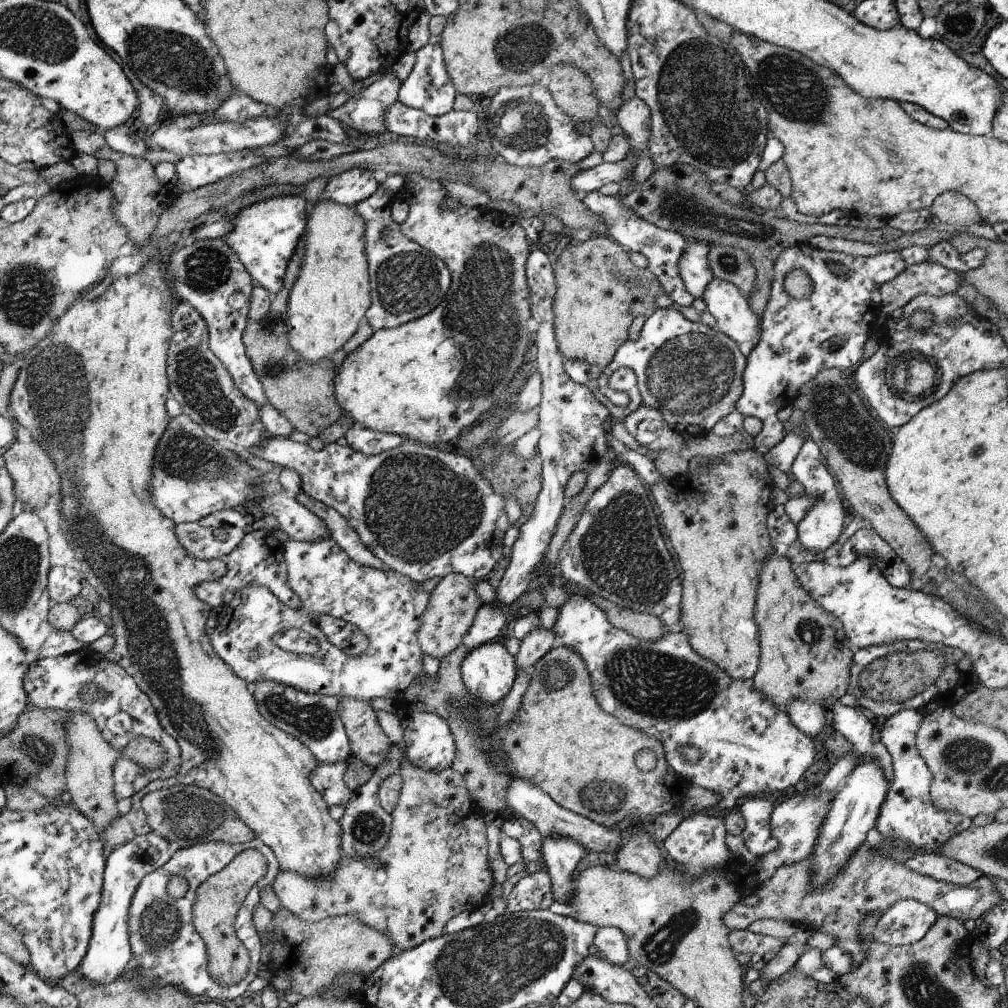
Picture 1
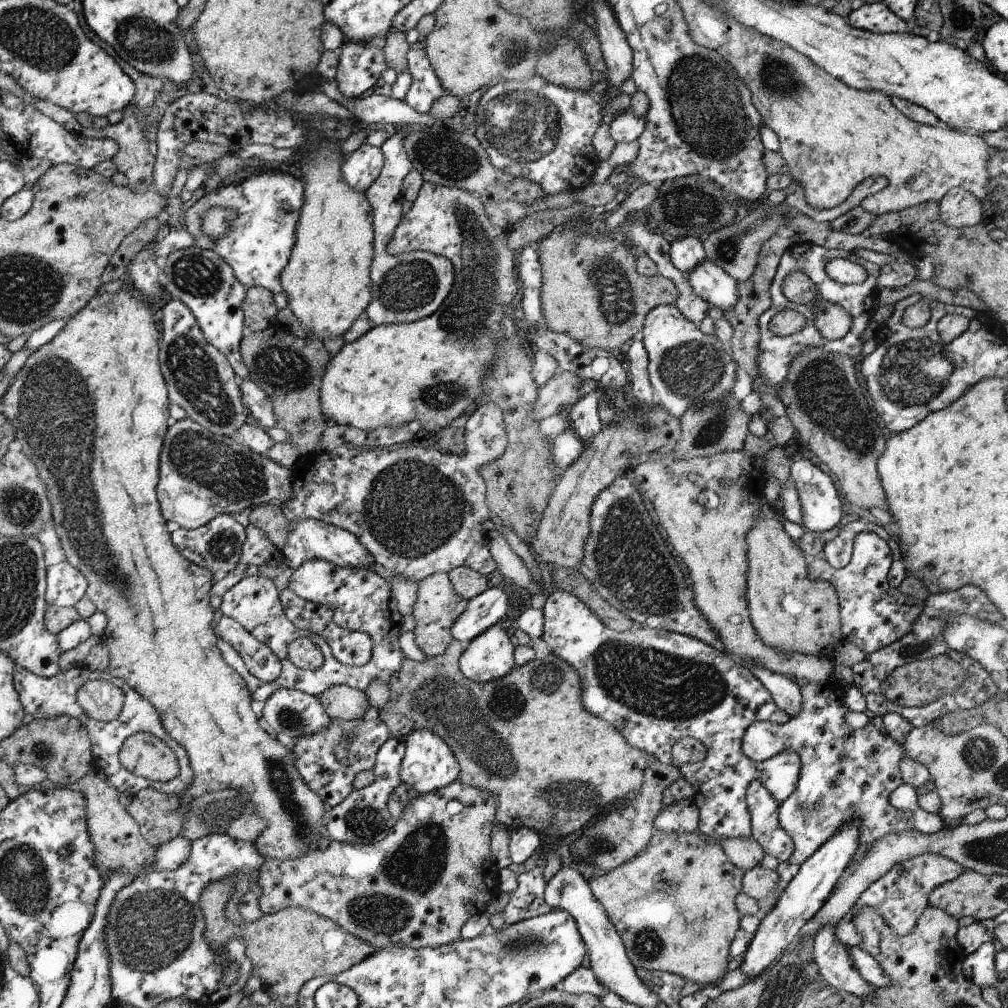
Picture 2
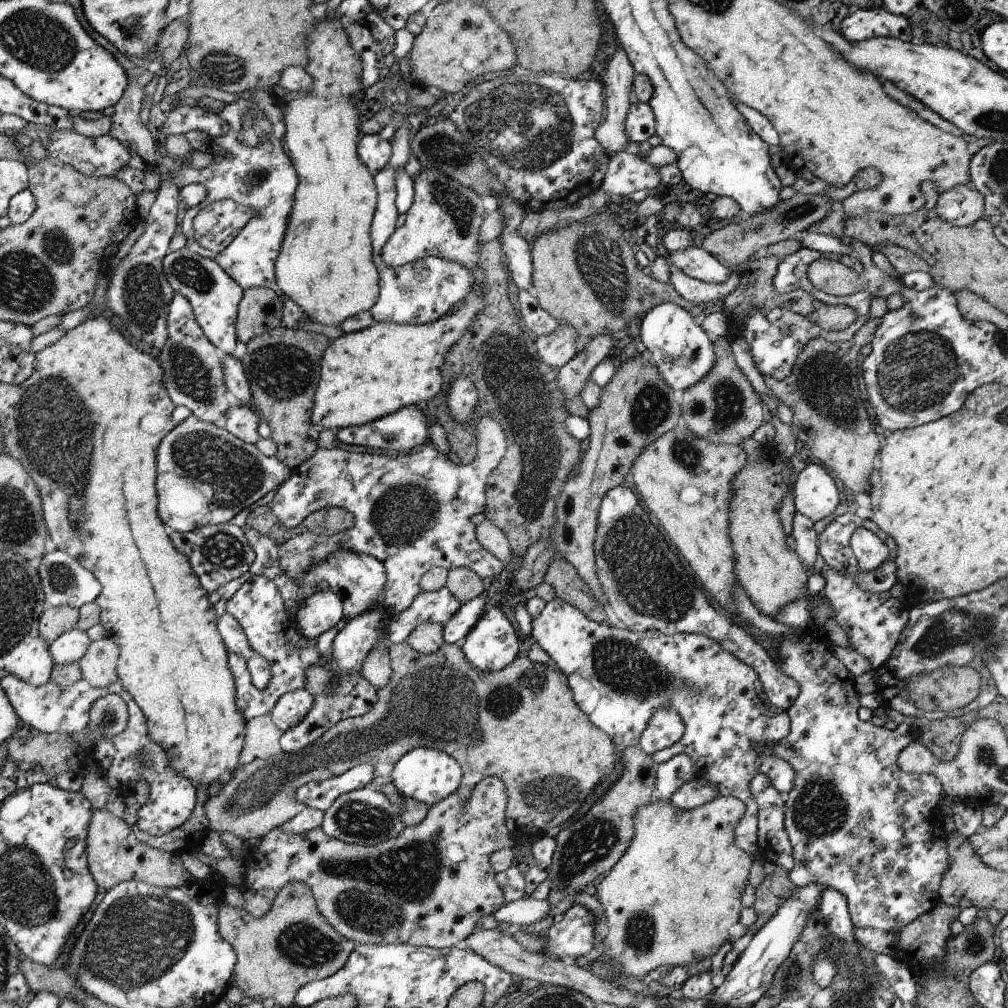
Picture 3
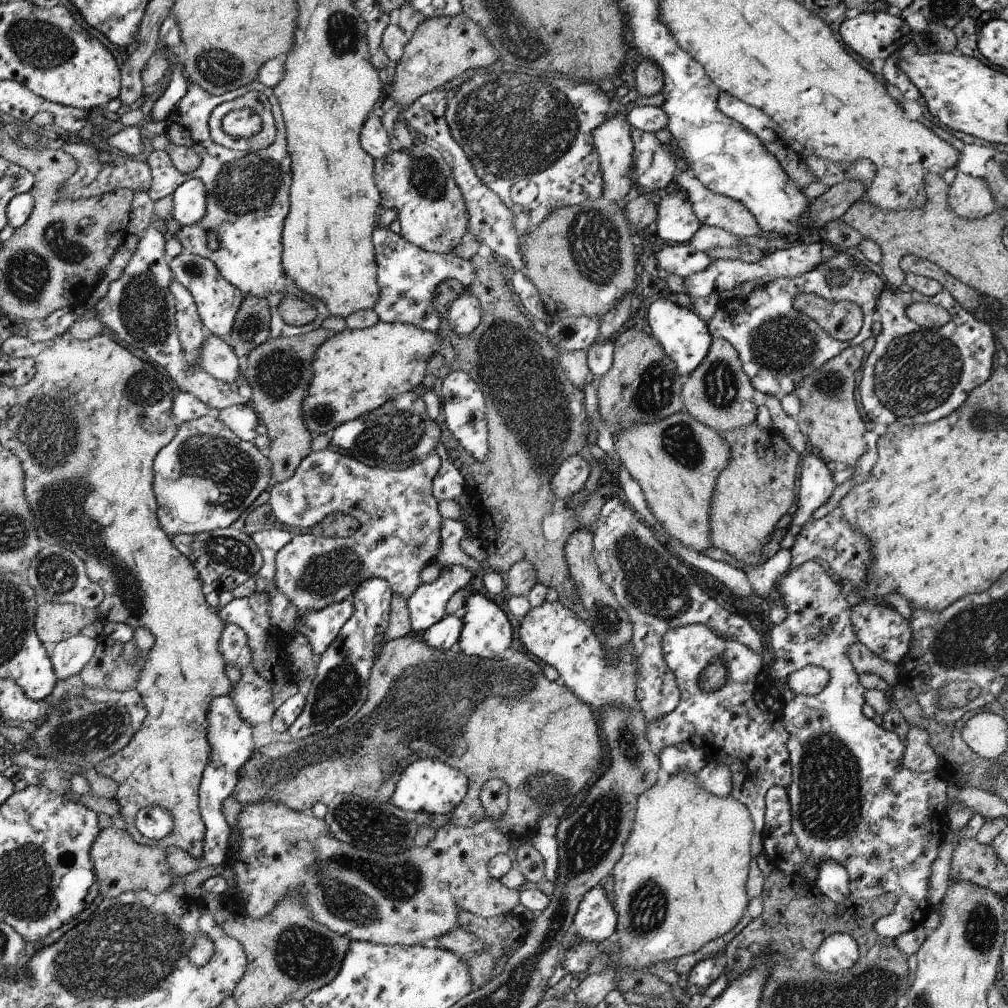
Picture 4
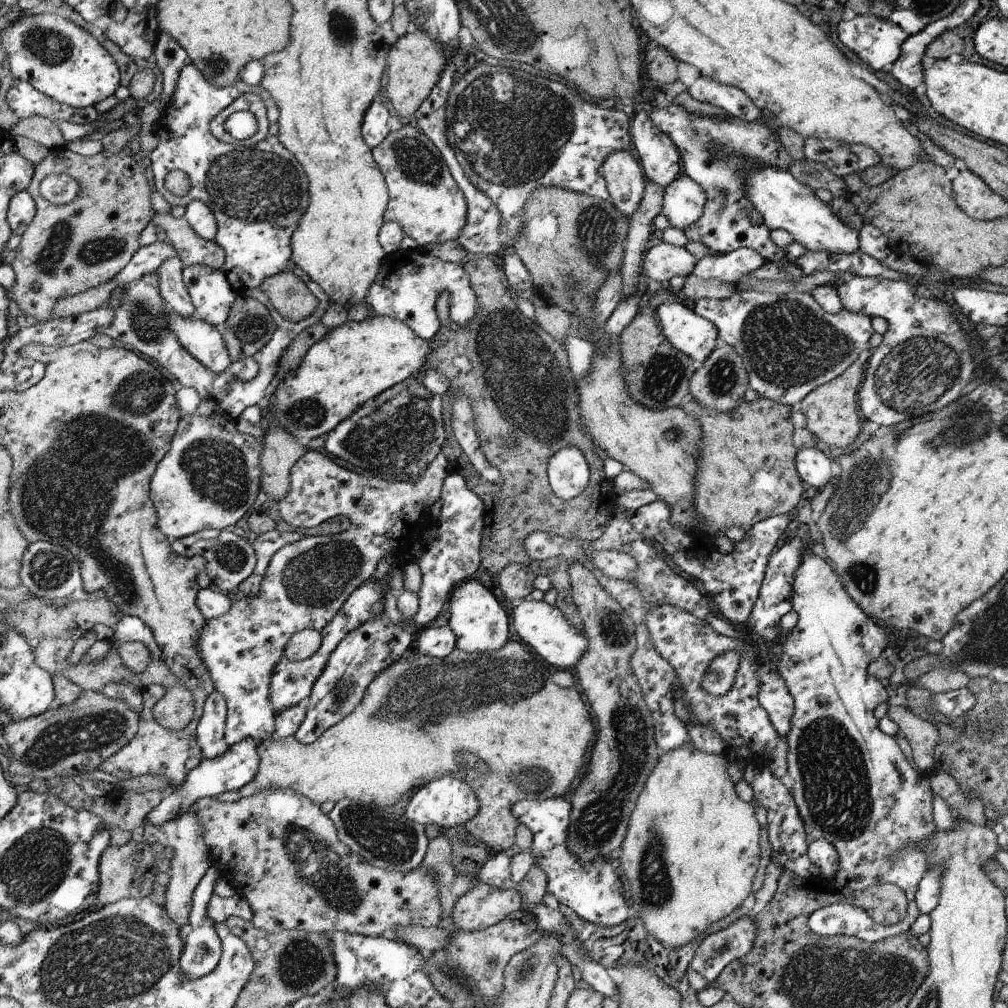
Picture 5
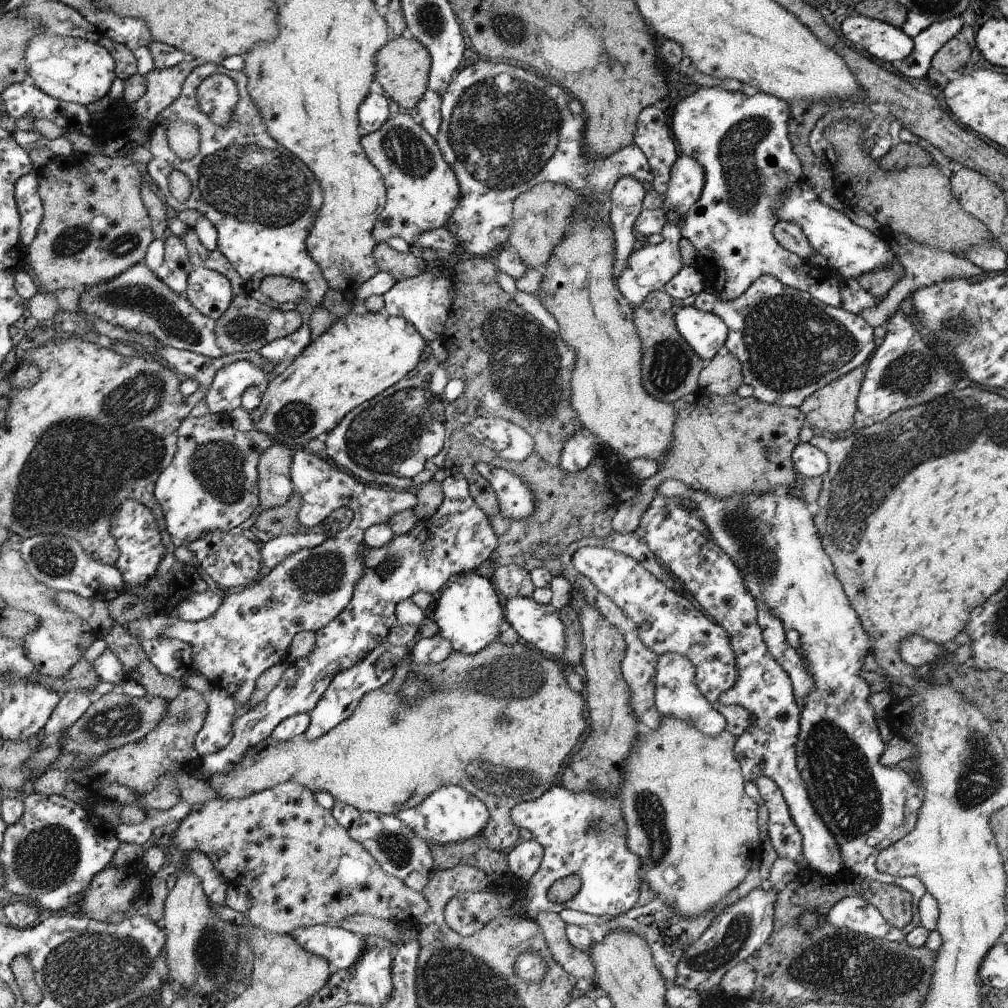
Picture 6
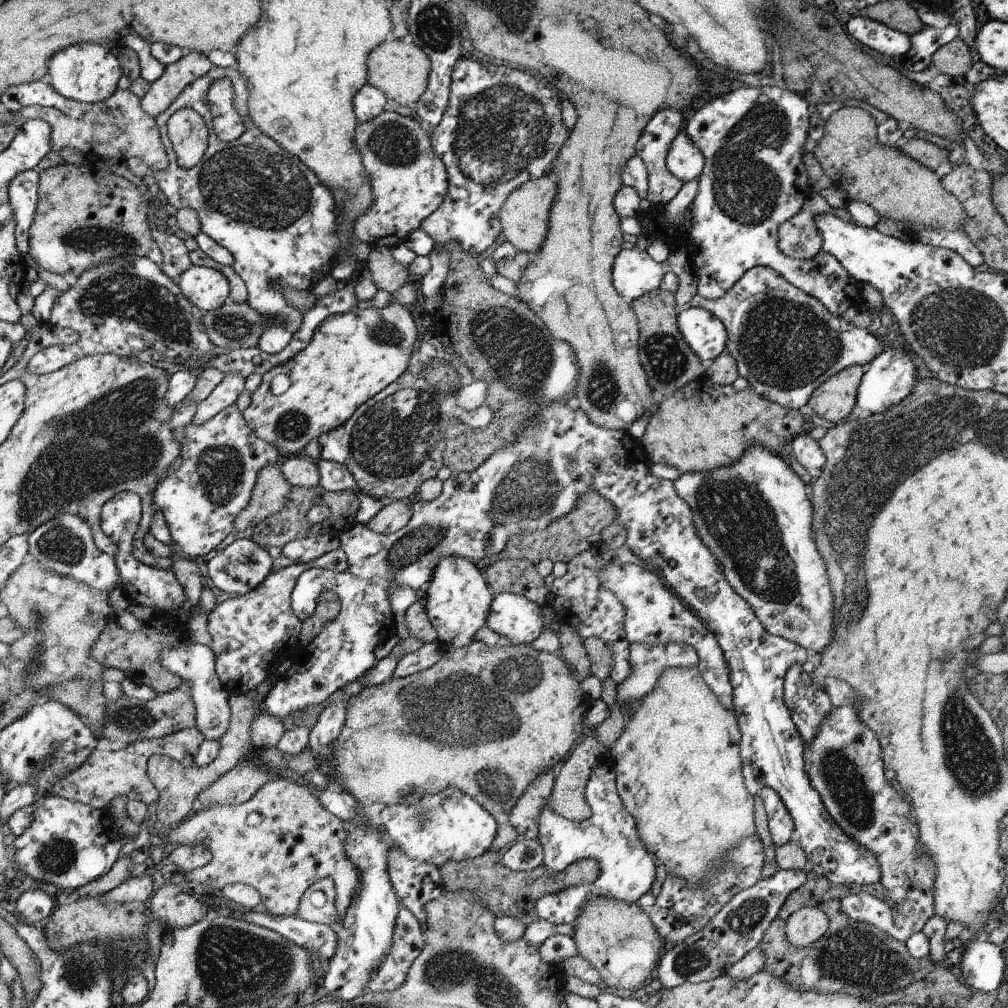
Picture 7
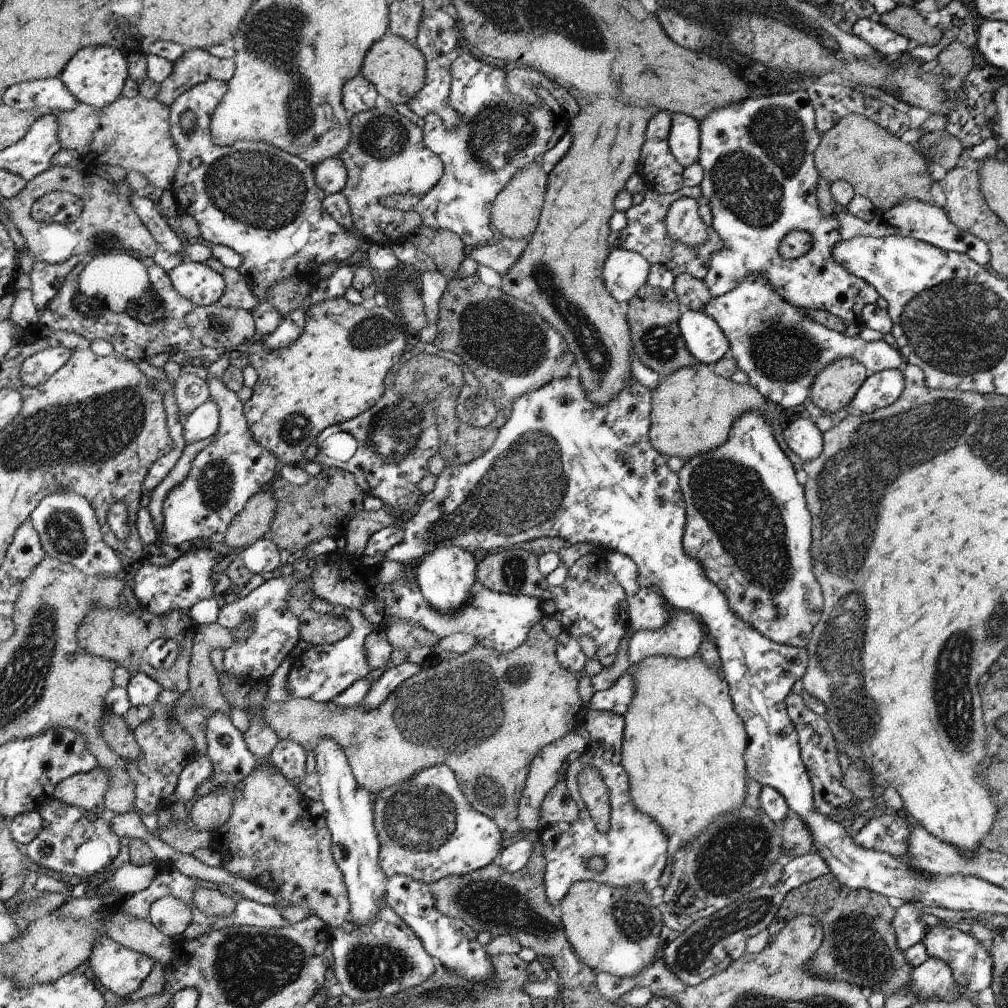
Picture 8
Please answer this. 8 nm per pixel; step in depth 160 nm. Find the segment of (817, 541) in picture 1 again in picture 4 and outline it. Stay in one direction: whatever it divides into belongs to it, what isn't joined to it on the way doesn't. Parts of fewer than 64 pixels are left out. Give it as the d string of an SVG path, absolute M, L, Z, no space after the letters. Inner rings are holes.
M811 453L803 456L800 496L792 511L792 514L796 514L793 517L793 524L796 526L804 527L806 522L813 519L813 512L826 504L833 495L837 495L834 492L837 486L833 480L833 473L828 467L819 456Z

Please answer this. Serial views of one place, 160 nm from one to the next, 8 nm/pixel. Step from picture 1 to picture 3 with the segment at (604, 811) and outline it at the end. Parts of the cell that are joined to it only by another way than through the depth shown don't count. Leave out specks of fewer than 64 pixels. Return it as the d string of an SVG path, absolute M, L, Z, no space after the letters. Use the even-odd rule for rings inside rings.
M407 641L402 642L402 643L392 643L389 646L388 654L390 656L390 666L392 670L390 682L388 682L386 686L382 686L380 690L377 690L378 700L376 704L374 704L374 708L372 708L370 712L366 712L366 714L362 716L353 717L350 719L343 719L340 723L337 723L333 728L330 728L330 730L326 732L323 736L320 736L320 738L318 738L318 740L316 740L314 744L311 744L308 748L306 748L306 751L300 750L294 754L283 752L282 754L278 755L276 759L274 760L267 761L267 760L260 760L258 758L258 760L254 760L251 763L242 765L240 768L238 768L237 772L234 774L234 778L232 778L232 780L230 780L228 784L225 784L225 786L222 786L222 788L220 788L220 794L218 794L218 796L212 796L212 798L209 798L208 802L205 804L206 818L208 818L208 831L218 831L220 833L228 832L244 840L249 839L249 838L256 838L256 839L263 838L266 834L268 834L268 832L272 832L274 828L280 827L287 820L290 820L290 818L294 818L294 816L296 816L302 811L301 810L302 805L297 801L297 789L304 786L304 784L308 784L308 782L313 782L313 781L326 781L327 779L330 779L336 776L341 776L342 774L344 774L344 772L350 771L351 769L355 768L354 760L356 760L356 765L367 764L372 767L375 767L376 764L380 764L380 762L390 762L390 764L395 764L396 762L398 762L398 760L402 759L402 756L405 756L408 752L410 752L410 750L414 750L414 748L417 748L417 747L427 747L427 748L432 748L435 750L442 750L444 753L448 753L449 756L452 756L454 760L458 762L458 765L461 766L461 769L464 770L464 779L461 781L461 787L459 787L457 791L458 796L461 796L462 800L468 800L468 796L470 796L470 794L473 792L473 789L477 787L477 785L481 783L483 779L487 779L490 777L500 778L506 785L506 788L508 789L509 801L508 801L508 807L506 808L506 824L508 825L508 828L512 831L512 836L514 838L516 837L517 838L521 838L521 837L540 838L542 837L542 834L546 834L546 832L548 832L550 828L556 828L556 826L560 826L560 824L564 824L564 822L566 822L566 820L568 820L568 818L570 818L570 816L572 816L572 814L574 814L574 812L576 812L576 810L578 810L580 806L583 806L582 802L584 802L584 800L586 800L586 798L590 795L590 793L592 793L592 790L595 789L594 786L596 786L596 784L598 784L598 782L600 782L600 780L602 780L604 776L609 776L612 773L612 768L614 768L614 762L616 762L616 746L614 746L614 742L610 740L611 738L610 736L608 736L608 740L606 740L606 733L604 733L600 728L596 728L593 722L590 721L588 714L586 714L584 710L580 708L577 702L574 701L574 696L573 696L572 690L570 690L568 678L564 676L564 674L561 672L560 669L554 670L552 666L546 666L546 664L538 664L537 662L533 662L532 660L530 660L530 658L528 658L526 654L524 654L523 656L520 656L518 660L514 660L514 662L510 664L509 667L507 667L506 669L500 670L498 672L480 672L480 670L478 670L477 668L474 668L474 666L470 664L469 660L466 660L463 646L456 643L455 644L444 643L443 646L437 652L434 652L428 655L418 653L417 650L414 650L408 644Z

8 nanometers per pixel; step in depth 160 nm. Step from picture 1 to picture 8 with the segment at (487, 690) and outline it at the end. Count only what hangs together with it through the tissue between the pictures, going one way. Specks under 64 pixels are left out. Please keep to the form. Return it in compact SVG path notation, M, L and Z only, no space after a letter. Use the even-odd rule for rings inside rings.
M442 546L421 560L415 568L414 578L422 596L425 596L426 602L432 608L436 608L438 612L456 612L458 608L462 610L462 606L468 604L468 600L474 596L470 590L474 580L478 580L474 572L476 572L476 560L472 558L470 552L458 546Z

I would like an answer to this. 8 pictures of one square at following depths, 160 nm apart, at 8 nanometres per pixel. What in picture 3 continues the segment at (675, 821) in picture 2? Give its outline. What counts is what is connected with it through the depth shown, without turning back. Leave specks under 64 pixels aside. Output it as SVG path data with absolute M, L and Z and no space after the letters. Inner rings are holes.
M695 776L684 784L671 798L670 804L678 810L692 810L711 802L719 796L718 788L712 786L708 780Z

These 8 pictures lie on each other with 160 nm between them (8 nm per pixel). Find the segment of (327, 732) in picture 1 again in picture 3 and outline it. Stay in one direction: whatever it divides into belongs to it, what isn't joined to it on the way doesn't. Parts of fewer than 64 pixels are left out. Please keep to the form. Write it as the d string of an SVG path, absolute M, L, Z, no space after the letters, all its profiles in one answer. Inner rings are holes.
M305 689L288 692L278 698L278 703L273 707L270 712L271 720L274 726L283 732L288 731L290 728L297 726L306 718L306 714L312 710L314 706L314 696L307 692Z

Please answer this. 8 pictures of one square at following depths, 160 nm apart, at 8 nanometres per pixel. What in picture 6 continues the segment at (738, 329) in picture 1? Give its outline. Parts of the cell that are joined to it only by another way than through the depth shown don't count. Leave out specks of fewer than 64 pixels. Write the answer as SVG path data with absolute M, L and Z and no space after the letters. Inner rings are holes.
M663 206L662 210L666 219L665 225L663 226L664 238L662 243L655 246L648 245L635 248L633 253L628 256L625 268L621 270L620 277L616 280L617 287L634 310L636 310L640 303L644 302L646 296L652 291L664 290L665 284L669 280L672 280L683 267L679 249L679 240L682 235L678 231L678 228L684 216L681 216L678 211L673 211L670 207Z

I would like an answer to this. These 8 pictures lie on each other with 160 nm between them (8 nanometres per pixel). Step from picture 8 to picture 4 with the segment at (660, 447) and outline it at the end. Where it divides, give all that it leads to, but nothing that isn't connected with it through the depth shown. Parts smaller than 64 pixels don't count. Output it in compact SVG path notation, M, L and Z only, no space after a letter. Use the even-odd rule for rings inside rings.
M752 423L720 434L730 444L733 455L714 492L713 507L710 508L710 540L715 548L733 556L742 565L759 566L766 562L761 553L770 542L769 536L796 500L796 470L800 456L772 425L760 428Z

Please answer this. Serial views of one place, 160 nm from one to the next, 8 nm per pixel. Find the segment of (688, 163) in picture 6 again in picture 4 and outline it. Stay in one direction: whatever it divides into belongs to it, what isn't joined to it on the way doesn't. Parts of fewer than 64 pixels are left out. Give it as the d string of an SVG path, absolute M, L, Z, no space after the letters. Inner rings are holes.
M685 192L664 196L657 208L655 223L658 227L655 236L659 236L668 245L688 244L701 226Z

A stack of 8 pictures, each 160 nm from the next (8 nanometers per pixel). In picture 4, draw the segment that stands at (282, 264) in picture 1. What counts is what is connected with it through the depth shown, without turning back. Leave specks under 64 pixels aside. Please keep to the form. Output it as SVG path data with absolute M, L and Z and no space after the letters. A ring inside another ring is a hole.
M259 81L248 84L244 89L238 88L222 95L210 95L198 84L188 85L188 92L180 100L178 107L168 114L166 135L174 146L186 146L192 148L200 156L201 164L197 170L189 174L178 172L172 158L164 150L154 150L148 156L147 166L151 169L152 184L147 191L154 202L176 191L176 188L190 179L198 178L206 186L206 216L190 226L181 226L176 239L179 240L183 250L212 261L221 276L230 284L240 289L246 296L258 296L268 300L272 311L270 334L274 338L292 337L307 334L318 328L326 318L331 316L326 304L308 294L302 292L292 280L286 278L282 268L282 232L288 206L290 205L290 188L292 183L292 170L290 154L286 150L286 128L284 114L280 102L274 95L274 90L264 86ZM245 91L259 91L264 94L271 105L271 112L277 127L276 140L272 146L260 151L234 151L225 148L212 141L208 122L216 106L222 102L232 101L243 96ZM214 232L218 238L220 248L210 251L206 244L208 234ZM287 294L297 296L316 308L316 318L312 318L309 324L291 326L276 312Z

